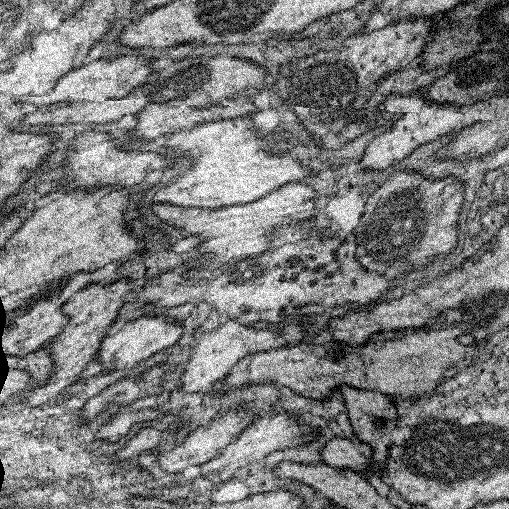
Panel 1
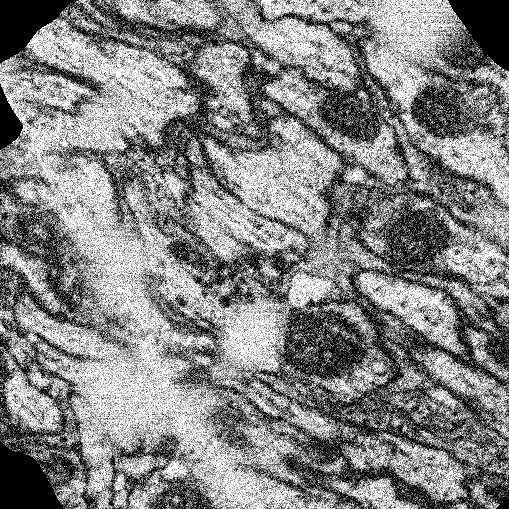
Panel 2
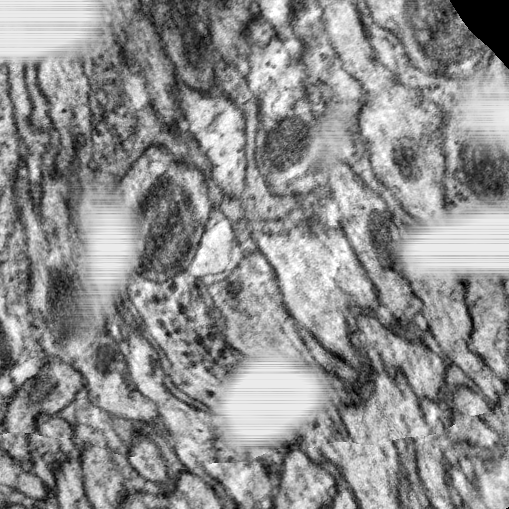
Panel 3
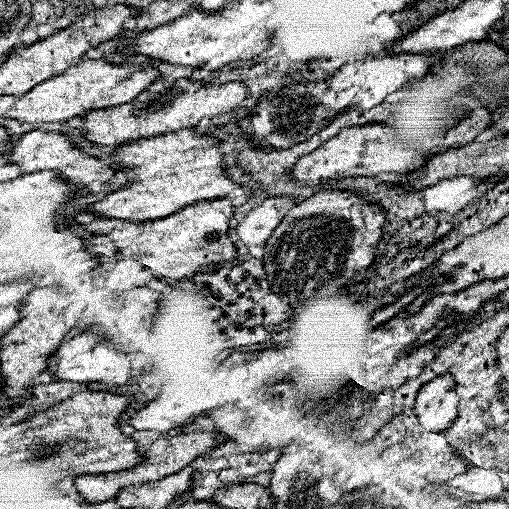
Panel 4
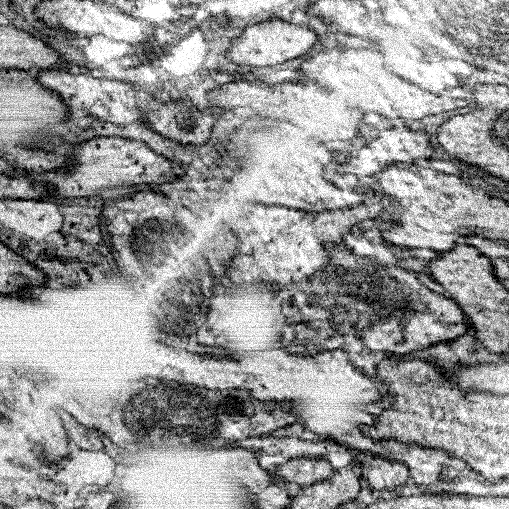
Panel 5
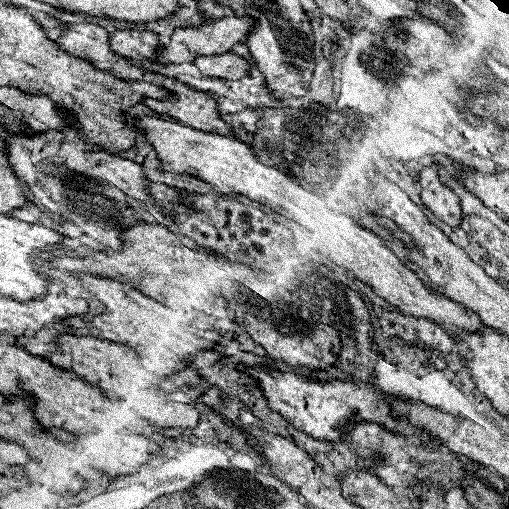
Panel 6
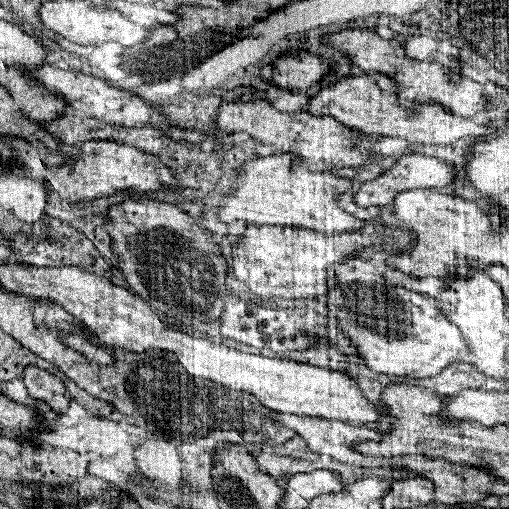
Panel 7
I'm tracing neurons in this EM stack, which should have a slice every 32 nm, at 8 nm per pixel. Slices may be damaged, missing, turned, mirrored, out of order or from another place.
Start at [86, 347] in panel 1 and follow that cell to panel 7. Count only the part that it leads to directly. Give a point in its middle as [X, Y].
[476, 306]

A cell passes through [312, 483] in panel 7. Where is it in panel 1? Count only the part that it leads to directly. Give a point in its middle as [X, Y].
[348, 454]

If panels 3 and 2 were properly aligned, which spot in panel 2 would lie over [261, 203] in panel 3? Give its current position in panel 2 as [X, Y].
[357, 252]

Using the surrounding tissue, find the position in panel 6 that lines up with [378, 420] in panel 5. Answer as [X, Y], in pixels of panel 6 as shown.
[137, 96]

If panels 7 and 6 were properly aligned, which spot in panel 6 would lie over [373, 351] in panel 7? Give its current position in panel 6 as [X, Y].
[140, 185]

